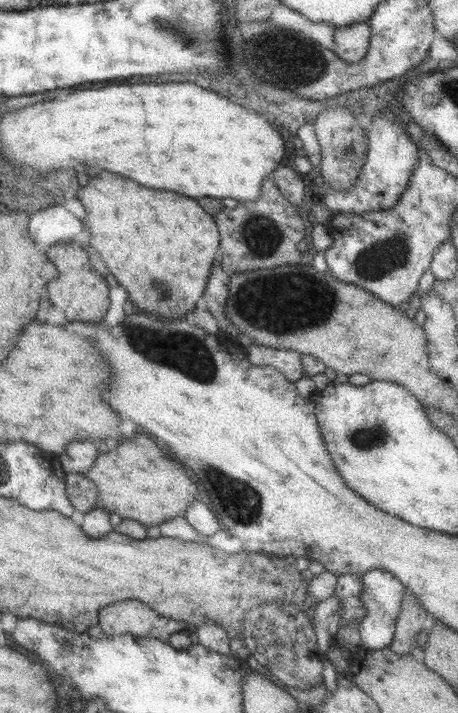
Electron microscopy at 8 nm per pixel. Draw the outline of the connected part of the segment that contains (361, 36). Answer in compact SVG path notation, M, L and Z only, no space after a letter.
M356 22L351 26L334 29L336 42L333 52L346 64L359 62L368 51L370 26L367 22Z

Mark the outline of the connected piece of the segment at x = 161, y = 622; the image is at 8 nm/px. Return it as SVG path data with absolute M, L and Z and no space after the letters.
M134 599L114 602L109 606L104 606L99 610L97 616L98 626L103 631L105 637L129 634L140 637L158 638L161 642L167 643L169 635L190 629L186 623L157 615L144 602Z

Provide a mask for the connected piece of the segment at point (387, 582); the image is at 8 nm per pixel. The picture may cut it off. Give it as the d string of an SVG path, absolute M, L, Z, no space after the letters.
M378 569L369 570L360 577L363 588L359 597L365 609L365 616L358 626L361 646L373 650L389 647L394 637L395 619L399 615L401 599L406 589L389 572Z

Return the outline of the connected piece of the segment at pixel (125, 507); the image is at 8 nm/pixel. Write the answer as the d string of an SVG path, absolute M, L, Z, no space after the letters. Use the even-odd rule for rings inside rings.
M138 434L135 440L119 441L113 450L98 454L84 475L97 487L95 507L122 519L135 520L146 528L184 516L197 496L197 488L181 464L167 458L167 454L149 440L147 434Z

